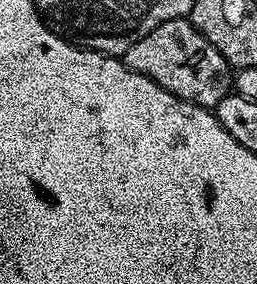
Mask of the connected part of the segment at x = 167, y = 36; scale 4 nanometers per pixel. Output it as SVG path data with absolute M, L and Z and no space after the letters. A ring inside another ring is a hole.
M185 17L168 19L144 35L144 39L136 39L136 43L128 47L124 60L132 71L152 79L164 87L164 91L202 109L213 110L220 99L232 92L232 67Z

